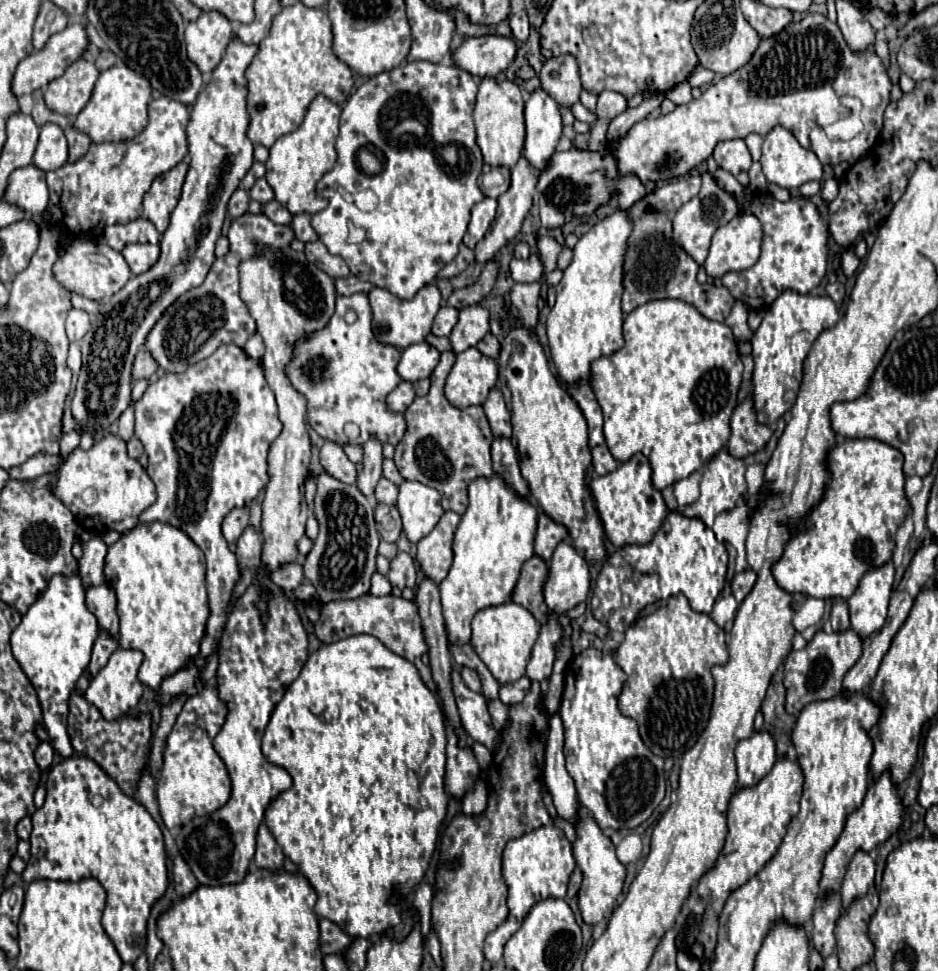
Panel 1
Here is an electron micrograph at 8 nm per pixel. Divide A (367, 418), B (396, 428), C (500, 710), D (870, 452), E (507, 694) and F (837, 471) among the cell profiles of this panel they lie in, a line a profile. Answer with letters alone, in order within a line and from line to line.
A B
C
D F
E

